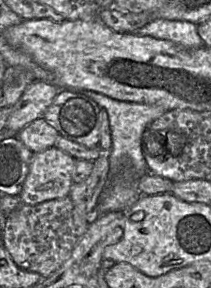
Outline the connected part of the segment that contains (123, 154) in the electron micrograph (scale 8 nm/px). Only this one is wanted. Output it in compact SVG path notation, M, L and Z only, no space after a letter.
M70 90L83 93L92 98L101 108L108 112L112 137L112 146L108 152L108 184L113 176L120 171L124 163L131 164L139 174L145 174L149 172L147 170L144 154L142 151L142 135L147 126L163 115L166 110L161 106L116 100L95 91Z

